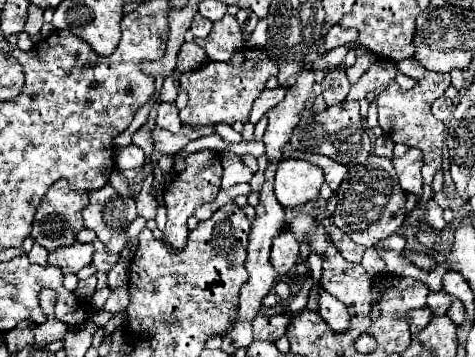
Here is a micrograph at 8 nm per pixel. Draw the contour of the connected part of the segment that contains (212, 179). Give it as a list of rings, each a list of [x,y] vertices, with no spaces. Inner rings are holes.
[[[204,149],[198,153],[190,153],[186,159],[186,169],[178,175],[178,179],[164,189],[164,205],[168,211],[168,223],[164,229],[164,241],[168,241],[174,249],[182,249],[186,245],[188,237],[188,227],[186,221],[194,213],[196,207],[214,201],[220,189],[220,179],[222,179],[222,165],[220,165],[220,153]]]

